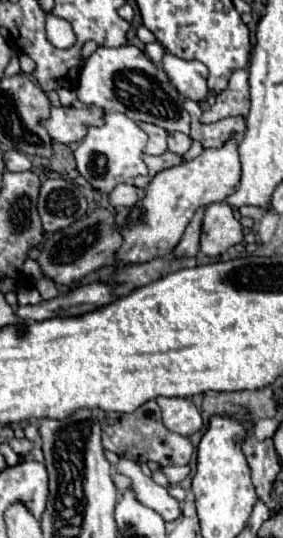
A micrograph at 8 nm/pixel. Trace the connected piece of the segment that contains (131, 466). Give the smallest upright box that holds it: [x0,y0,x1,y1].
[117,458,181,522]

